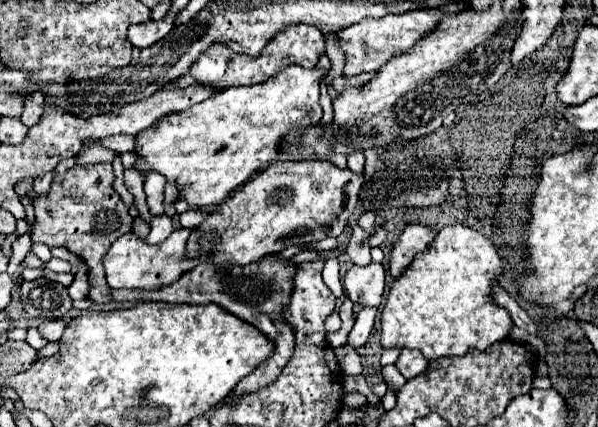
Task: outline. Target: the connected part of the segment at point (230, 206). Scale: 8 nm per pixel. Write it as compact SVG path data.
M277 161L277 163L271 163L269 167L265 167L259 175L255 175L251 181L247 181L241 189L237 189L237 193L233 193L225 203L217 205L211 215L197 227L199 231L217 231L221 235L219 243L213 247L213 251L209 253L213 257L213 261L219 265L219 267L229 267L229 265L247 265L247 263L253 263L253 261L259 261L261 257L269 255L269 253L281 253L283 249L287 249L289 245L303 245L303 243L317 243L317 241L323 241L327 237L338 237L344 231L344 228L348 224L348 219L355 211L359 201L359 190L364 183L364 174L355 173L351 171L349 167L341 169L329 161Z

